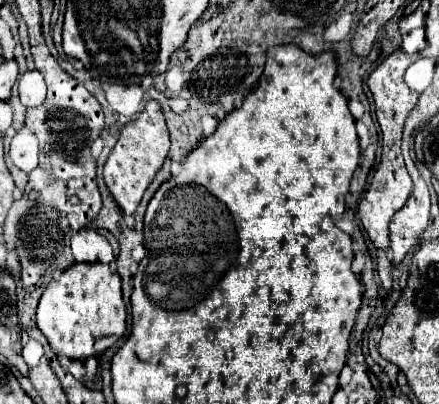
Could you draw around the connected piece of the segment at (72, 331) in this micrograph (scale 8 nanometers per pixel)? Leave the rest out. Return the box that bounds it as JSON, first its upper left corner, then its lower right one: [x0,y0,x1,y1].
[37,263,125,359]

